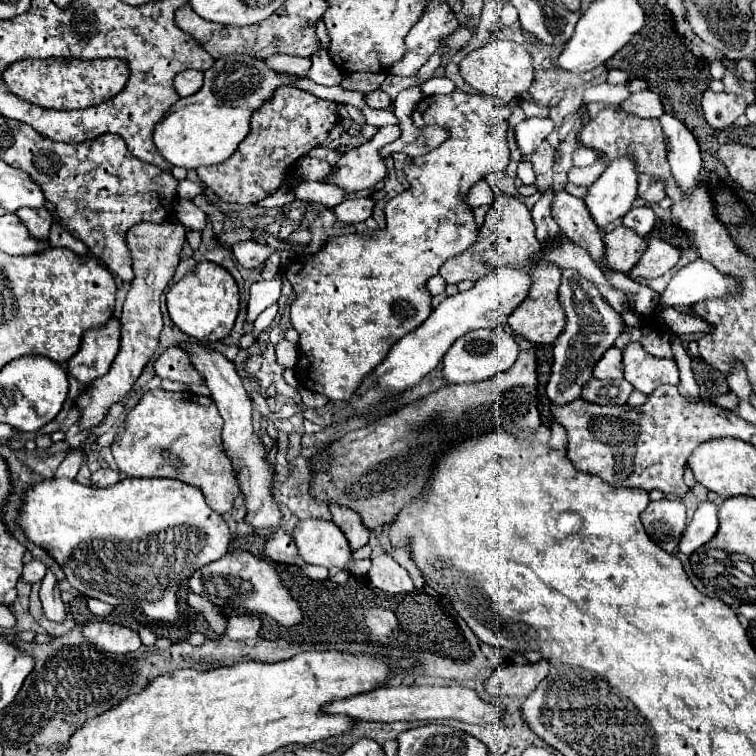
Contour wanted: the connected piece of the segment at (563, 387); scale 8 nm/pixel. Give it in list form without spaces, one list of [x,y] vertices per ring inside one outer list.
[[[562,270],[562,284],[560,284],[560,304],[566,310],[566,328],[554,342],[554,364],[552,376],[546,386],[548,398],[552,406],[568,404],[580,398],[582,384],[592,378],[592,370],[602,354],[614,346],[616,338],[624,332],[626,324],[622,316],[602,298],[598,288],[582,278],[576,270]]]

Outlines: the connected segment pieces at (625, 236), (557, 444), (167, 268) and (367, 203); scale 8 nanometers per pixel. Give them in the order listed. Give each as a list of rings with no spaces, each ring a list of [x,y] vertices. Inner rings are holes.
[[[618,226],[612,232],[604,232],[604,256],[600,260],[602,268],[614,272],[630,272],[646,250],[646,240],[632,230]]]
[[[558,422],[552,424],[552,438],[548,444],[554,450],[566,450],[566,430]]]
[[[170,218],[170,222],[152,224],[152,222],[140,222],[138,226],[132,226],[126,232],[126,242],[132,254],[132,270],[134,270],[134,282],[128,290],[124,310],[122,310],[122,338],[120,338],[120,350],[108,370],[108,374],[96,378],[88,388],[80,392],[80,396],[74,400],[76,408],[80,410],[80,428],[90,430],[92,426],[100,424],[106,412],[112,404],[122,400],[134,386],[136,378],[142,374],[146,362],[154,354],[158,346],[158,336],[162,330],[162,312],[160,312],[160,296],[164,288],[168,286],[170,278],[174,276],[174,270],[180,262],[180,250],[186,242],[186,228],[176,218]]]
[[[346,198],[342,204],[338,204],[334,208],[334,214],[340,222],[346,224],[356,224],[356,222],[364,222],[372,216],[372,208],[374,208],[374,198]]]

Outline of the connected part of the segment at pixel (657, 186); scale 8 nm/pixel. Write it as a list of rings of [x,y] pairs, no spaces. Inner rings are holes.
[[[640,174],[638,176],[638,196],[644,198],[650,204],[660,202],[666,194],[664,194],[664,184],[658,182],[656,178],[648,176],[648,174]]]

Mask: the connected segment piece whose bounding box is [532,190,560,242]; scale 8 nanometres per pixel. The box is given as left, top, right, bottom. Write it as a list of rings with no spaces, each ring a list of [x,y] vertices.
[[[548,190],[546,194],[542,194],[542,198],[536,202],[536,206],[532,208],[532,220],[536,224],[536,238],[540,242],[546,242],[548,238],[552,238],[554,234],[558,234],[558,224],[554,222],[552,214],[550,214],[550,202],[552,202],[554,192]]]

